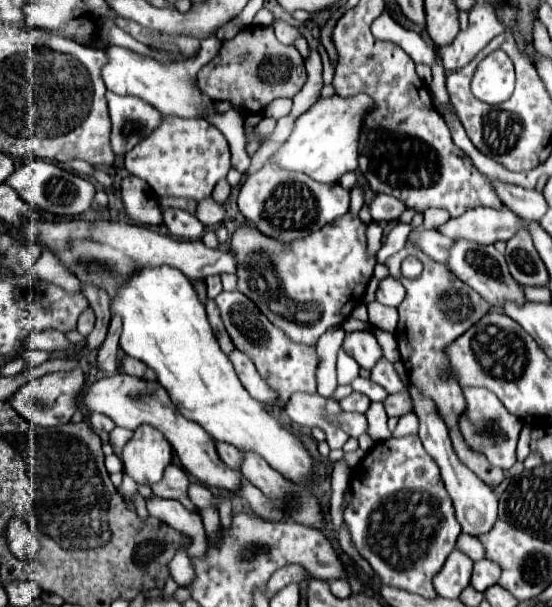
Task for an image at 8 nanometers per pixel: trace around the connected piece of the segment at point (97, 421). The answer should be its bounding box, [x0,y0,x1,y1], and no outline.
[90,413,116,431]

